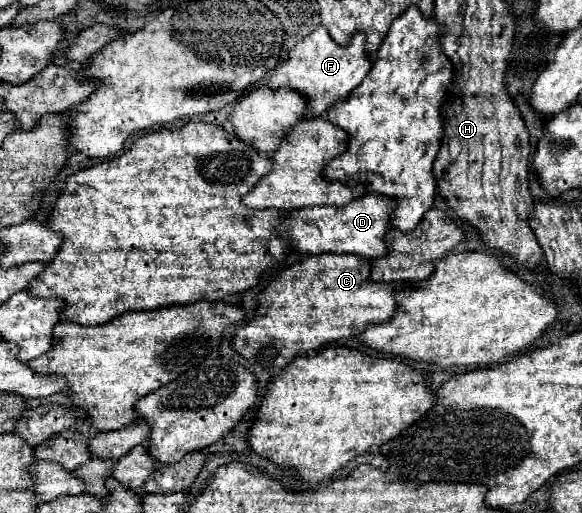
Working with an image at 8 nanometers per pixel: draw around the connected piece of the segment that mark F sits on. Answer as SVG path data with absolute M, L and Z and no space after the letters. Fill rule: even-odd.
M326 27L314 29L308 37L296 43L296 47L288 53L288 57L270 73L270 87L290 87L294 91L302 91L308 97L308 115L318 117L328 111L334 103L342 101L362 79L370 73L372 61L366 53L366 35L364 31L356 31L348 45L338 45L326 31Z

